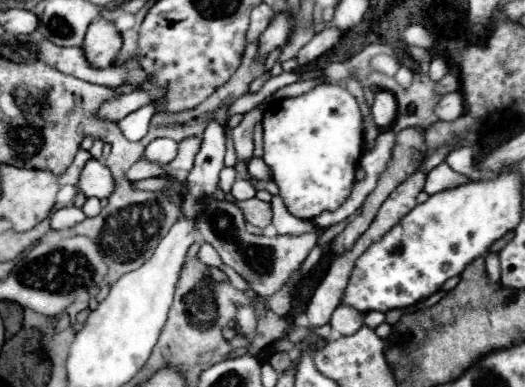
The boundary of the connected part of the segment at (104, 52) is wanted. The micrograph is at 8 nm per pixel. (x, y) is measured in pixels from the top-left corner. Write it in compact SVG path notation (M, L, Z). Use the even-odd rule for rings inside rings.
M98 18L90 24L82 50L84 50L90 66L106 68L106 66L110 66L110 62L114 62L120 46L122 46L122 38L120 38L118 30L114 28L114 24L104 18Z

